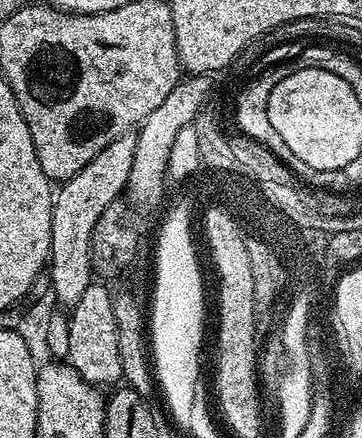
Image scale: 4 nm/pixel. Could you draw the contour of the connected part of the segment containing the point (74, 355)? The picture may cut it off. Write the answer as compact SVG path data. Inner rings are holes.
M93 282L81 294L81 302L70 309L68 328L70 347L66 363L87 382L96 386L115 386L123 380L121 350L117 346L117 318L113 318L115 296L103 282Z

